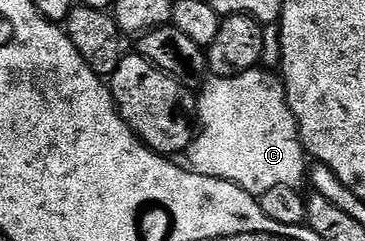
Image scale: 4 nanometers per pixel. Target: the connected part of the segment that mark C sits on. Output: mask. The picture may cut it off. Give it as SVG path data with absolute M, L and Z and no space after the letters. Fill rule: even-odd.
M260 67L232 77L211 77L203 82L197 97L197 132L185 150L191 172L232 181L258 198L273 187L299 189L309 173L309 157L299 139L299 124L287 106L287 88L278 72Z

